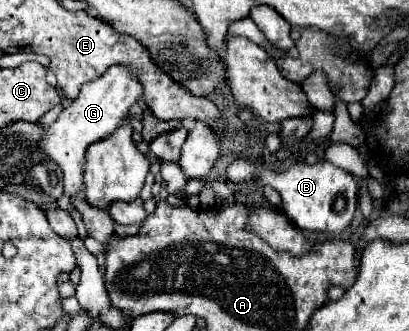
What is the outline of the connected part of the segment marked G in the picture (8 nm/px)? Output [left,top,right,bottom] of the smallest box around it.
[40,65,144,195]

